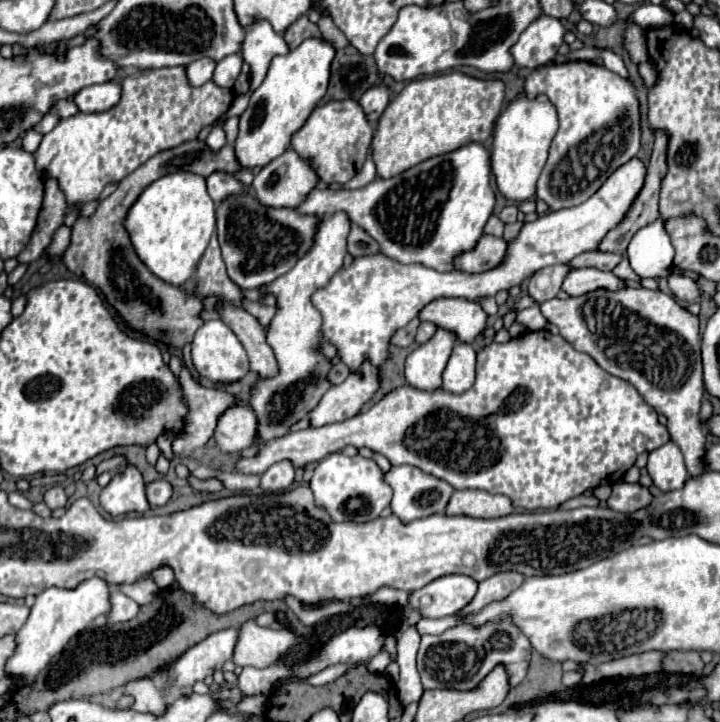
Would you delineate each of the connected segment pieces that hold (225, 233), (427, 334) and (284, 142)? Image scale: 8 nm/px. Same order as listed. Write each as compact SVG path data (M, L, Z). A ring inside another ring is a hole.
M254 192L220 200L216 206L216 224L228 278L242 290L252 290L284 276L302 256L306 256L306 252L310 252L320 222L320 216L306 216L296 208L266 208L254 200Z
M422 322L420 328L418 328L418 334L416 334L416 342L418 342L418 344L428 342L428 340L434 336L434 332L436 332L436 326L434 326L434 324L430 324L430 322Z
M308 38L290 54L276 56L272 60L264 82L252 94L246 112L240 116L240 132L234 142L234 150L244 168L262 168L290 148L294 132L302 128L320 98L326 94L332 58L334 48L328 42Z

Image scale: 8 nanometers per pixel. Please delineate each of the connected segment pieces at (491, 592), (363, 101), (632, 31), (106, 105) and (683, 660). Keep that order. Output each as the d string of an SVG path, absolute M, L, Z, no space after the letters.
M498 572L486 580L482 580L478 584L478 592L476 592L474 600L470 604L466 604L466 608L462 608L458 612L458 616L470 616L470 612L480 612L490 602L504 600L522 582L524 582L524 576L520 572Z
M384 84L366 90L366 92L362 94L362 98L360 98L360 106L364 108L366 118L368 118L372 124L378 122L378 118L380 118L382 112L384 112L384 108L388 106L388 102L390 102L390 88L384 86Z
M632 24L626 34L626 48L634 62L642 64L648 60L648 48L646 48L646 28Z
M102 82L102 84L92 84L82 88L76 96L74 102L80 108L80 112L106 112L118 104L122 98L122 86L116 82Z
M668 652L664 656L664 670L670 674L702 674L704 662L698 652Z

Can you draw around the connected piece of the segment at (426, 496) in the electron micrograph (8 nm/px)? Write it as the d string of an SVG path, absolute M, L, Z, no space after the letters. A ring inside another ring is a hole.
M392 466L392 470L384 476L384 480L394 490L390 508L404 522L412 522L412 520L426 518L432 514L442 514L446 510L450 496L454 494L454 488L448 482L434 478L430 474L424 474L422 470L418 470L414 466Z

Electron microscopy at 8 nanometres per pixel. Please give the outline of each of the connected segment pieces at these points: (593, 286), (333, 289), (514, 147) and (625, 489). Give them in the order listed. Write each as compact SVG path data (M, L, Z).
M580 268L572 270L564 284L562 290L566 290L570 296L582 296L594 290L622 290L626 284L622 278L614 276L612 272L602 272L596 268Z
M640 158L628 160L624 166L608 176L608 180L594 196L590 196L580 206L548 212L534 222L526 222L518 236L508 242L502 262L496 268L480 274L468 274L460 270L436 272L424 264L406 266L382 254L356 258L350 268L342 268L340 272L336 272L330 284L312 296L314 306L322 312L324 318L322 338L338 348L342 362L346 362L350 370L356 370L360 366L364 354L368 354L372 364L382 366L388 356L390 336L398 328L406 326L412 318L416 318L418 312L426 304L430 304L430 300L492 298L500 290L510 290L512 286L522 284L540 268L570 262L582 252L596 250L606 232L622 222L622 216L626 216L630 204L634 204L634 196L638 196L644 182L646 164Z
M520 94L496 120L492 144L492 174L500 194L510 202L522 202L536 194L536 180L544 168L548 148L558 130L558 118L548 98L528 100Z
M616 482L612 486L612 496L608 498L608 506L616 512L636 512L646 506L650 506L650 500L654 496L650 490L642 484L628 484L628 482Z

